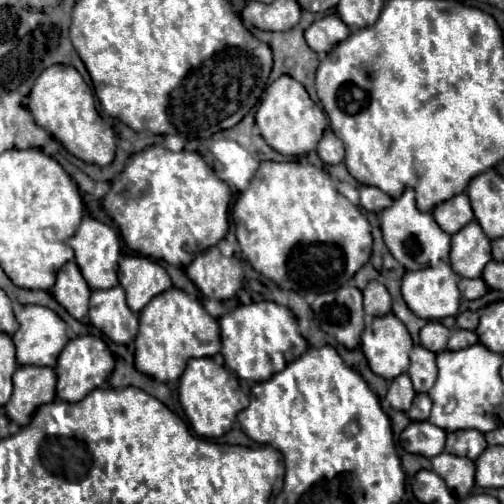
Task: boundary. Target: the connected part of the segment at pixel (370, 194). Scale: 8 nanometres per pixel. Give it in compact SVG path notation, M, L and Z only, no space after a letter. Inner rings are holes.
M368 185L360 187L360 207L364 207L366 211L380 213L384 211L384 207L390 207L392 201L394 199L384 191L380 191L378 187L368 187Z

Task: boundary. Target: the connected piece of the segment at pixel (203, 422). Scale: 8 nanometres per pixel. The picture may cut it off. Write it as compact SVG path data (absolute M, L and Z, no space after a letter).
M210 357L188 361L188 367L180 377L178 399L194 433L208 439L216 439L228 433L236 421L236 415L249 405L249 398L234 373L230 373L224 365L218 365Z

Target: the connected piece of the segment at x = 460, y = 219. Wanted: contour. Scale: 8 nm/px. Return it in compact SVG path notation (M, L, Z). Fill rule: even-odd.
M466 193L440 203L432 215L434 215L436 223L440 225L440 229L446 231L448 235L454 235L456 231L460 231L460 227L464 227L466 223L470 223L474 219Z

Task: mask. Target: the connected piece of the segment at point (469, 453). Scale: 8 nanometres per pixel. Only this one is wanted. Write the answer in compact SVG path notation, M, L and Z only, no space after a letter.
M454 431L448 433L446 439L446 451L450 455L464 455L472 461L476 461L480 457L480 451L486 449L486 439L480 431Z

